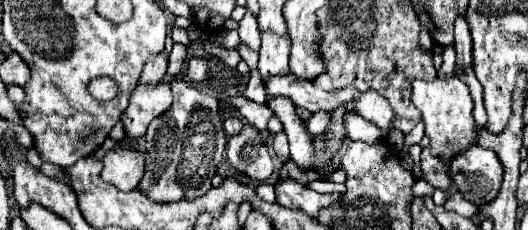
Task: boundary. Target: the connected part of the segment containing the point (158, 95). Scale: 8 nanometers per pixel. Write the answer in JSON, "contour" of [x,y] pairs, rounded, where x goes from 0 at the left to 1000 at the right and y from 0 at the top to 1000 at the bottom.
{"contour":[[[301,357],[294,374],[263,365],[248,417],[244,470],[229,513],[241,591],[267,600],[282,530],[305,504],[305,487],[320,478],[324,443],[328,443],[328,409],[316,357]]]}

